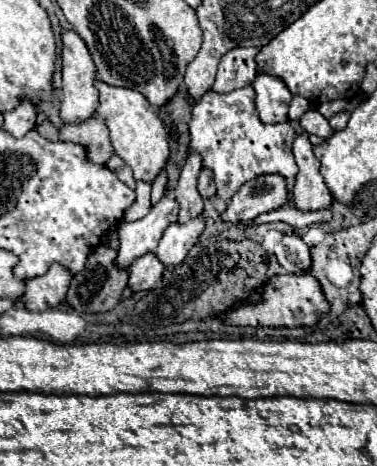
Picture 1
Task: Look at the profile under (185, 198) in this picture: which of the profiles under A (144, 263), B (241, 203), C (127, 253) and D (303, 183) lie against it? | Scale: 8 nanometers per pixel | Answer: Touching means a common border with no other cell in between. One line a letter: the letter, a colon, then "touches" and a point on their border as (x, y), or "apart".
A: apart
B: apart
C: touches (177, 205)
D: apart

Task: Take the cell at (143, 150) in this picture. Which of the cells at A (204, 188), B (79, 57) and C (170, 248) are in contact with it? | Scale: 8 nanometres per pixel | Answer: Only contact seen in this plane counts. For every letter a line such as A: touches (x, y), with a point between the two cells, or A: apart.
A: apart
B: touches (97, 95)
C: apart

